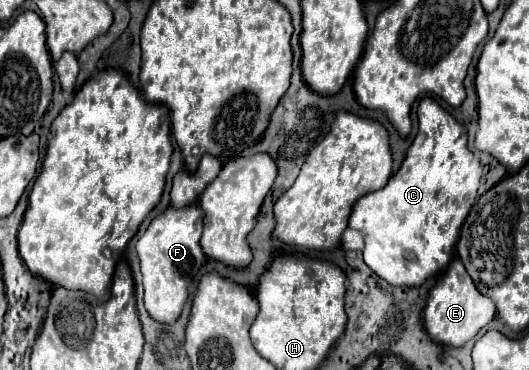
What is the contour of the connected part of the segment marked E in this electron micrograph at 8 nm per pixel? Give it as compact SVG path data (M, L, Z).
M456 258L450 262L442 280L428 294L428 302L424 308L424 326L432 340L446 346L464 346L494 316L496 316L496 306L492 304L492 300L488 300L478 292L464 264Z

